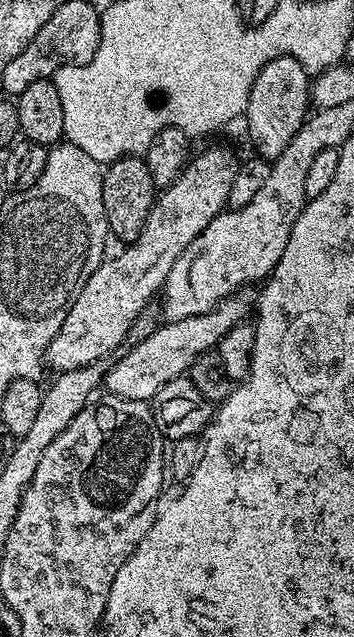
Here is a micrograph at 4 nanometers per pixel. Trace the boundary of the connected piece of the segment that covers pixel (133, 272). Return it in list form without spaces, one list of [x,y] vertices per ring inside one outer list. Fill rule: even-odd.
[[[206,149],[199,157],[198,154],[191,156],[182,168],[181,175],[155,196],[152,211],[148,211],[148,223],[144,223],[144,231],[140,231],[136,240],[122,247],[115,257],[110,255],[103,259],[100,267],[92,271],[92,279],[84,283],[84,291],[76,295],[76,303],[72,303],[72,307],[67,311],[56,339],[52,339],[46,352],[45,364],[49,368],[51,365],[55,374],[97,364],[103,360],[101,357],[108,356],[113,349],[123,348],[124,342],[130,336],[132,323],[136,323],[136,319],[147,312],[146,304],[154,296],[159,296],[168,279],[168,271],[172,271],[172,263],[176,263],[176,259],[180,259],[188,243],[192,243],[192,239],[196,239],[196,235],[200,235],[200,231],[204,231],[204,227],[208,227],[208,223],[212,223],[212,219],[216,219],[216,215],[226,209],[228,191],[232,191],[232,179],[236,179],[238,166],[239,162],[234,161],[228,150]]]

